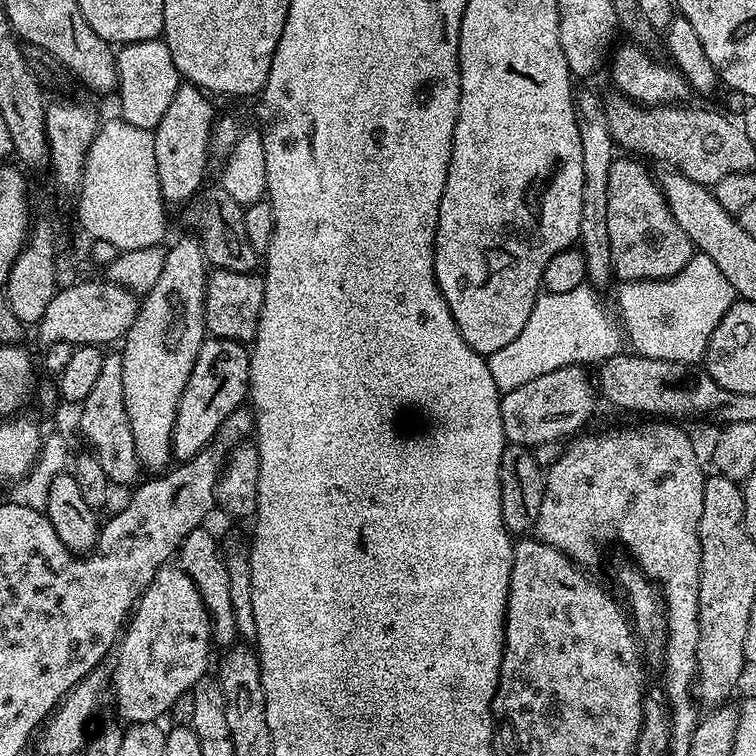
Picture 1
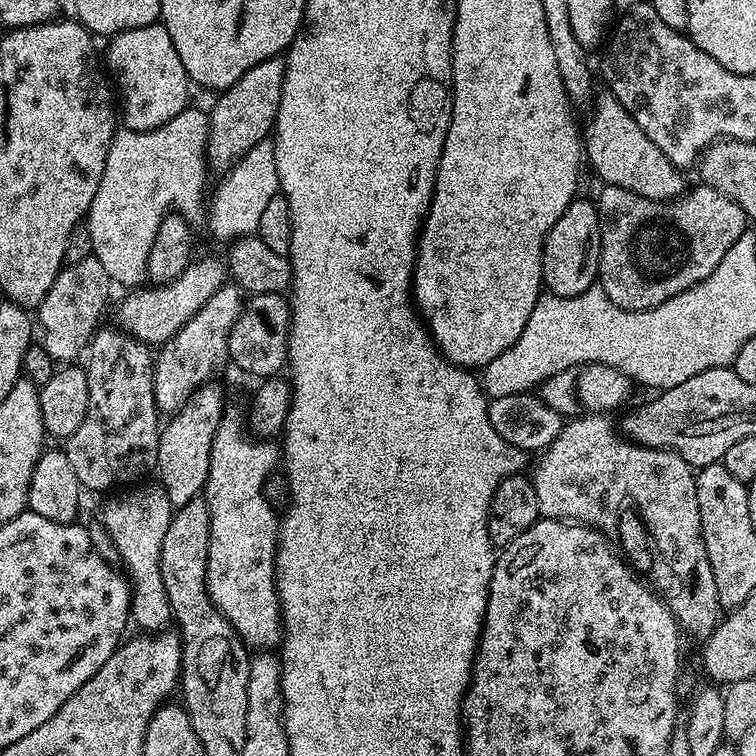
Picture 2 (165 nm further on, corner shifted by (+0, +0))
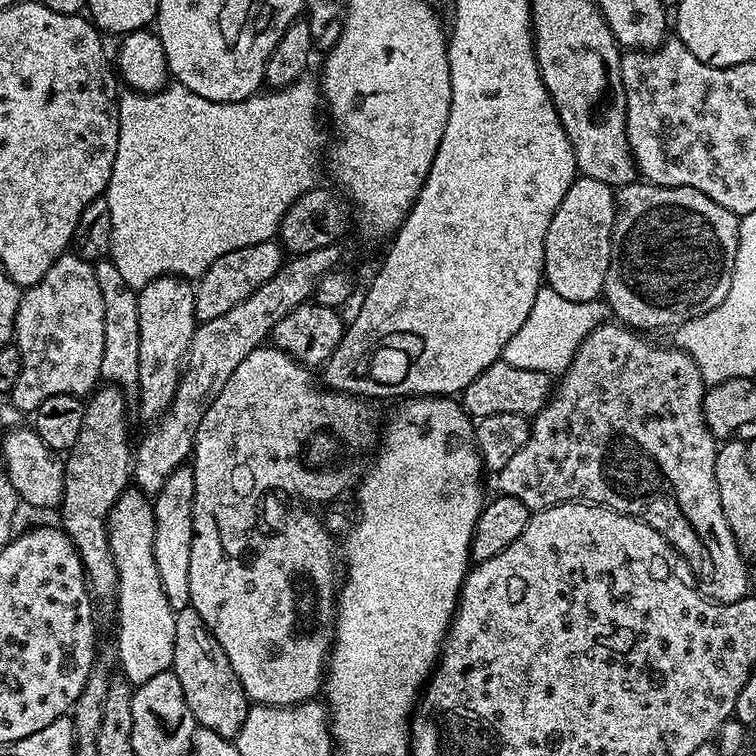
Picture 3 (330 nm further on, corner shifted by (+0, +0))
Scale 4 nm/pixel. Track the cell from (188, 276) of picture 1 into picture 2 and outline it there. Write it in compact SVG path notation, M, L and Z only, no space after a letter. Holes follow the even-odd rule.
M278 55L258 66L250 66L238 82L219 93L216 105L208 112L208 167L228 173L255 144L263 144L272 135L278 118L278 102L282 102L284 56Z

